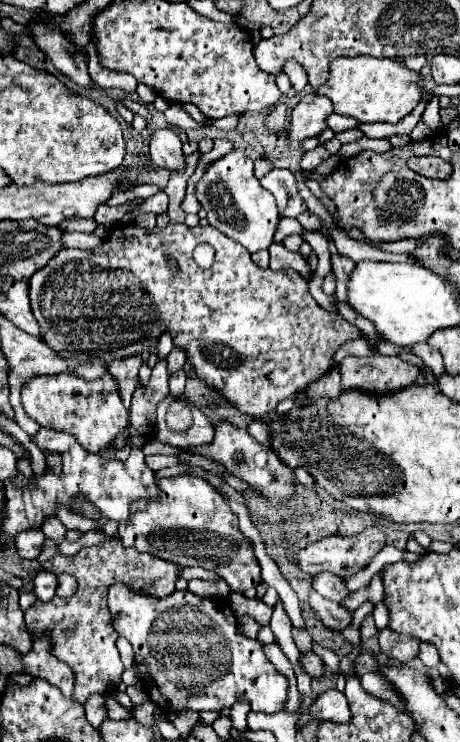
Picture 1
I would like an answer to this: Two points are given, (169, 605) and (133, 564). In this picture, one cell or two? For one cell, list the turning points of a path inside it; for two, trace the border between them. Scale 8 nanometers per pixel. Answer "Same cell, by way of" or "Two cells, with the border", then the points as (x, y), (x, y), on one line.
Two cells, with the border (112, 623), (107, 605), (107, 593), (110, 586), (117, 583), (127, 584), (134, 587), (134, 590), (143, 590), (155, 597), (169, 596), (175, 591)

